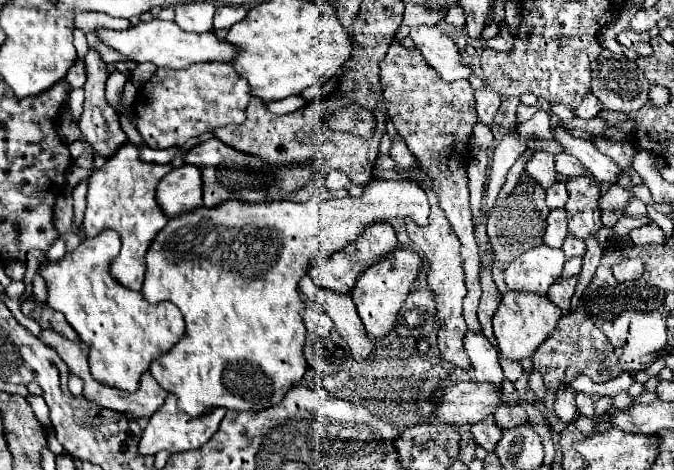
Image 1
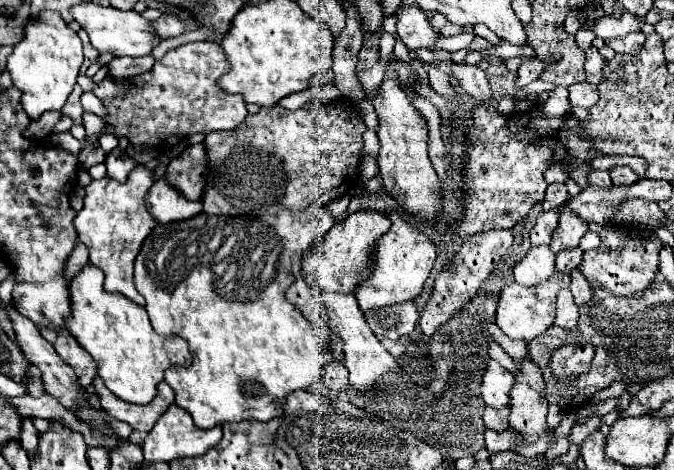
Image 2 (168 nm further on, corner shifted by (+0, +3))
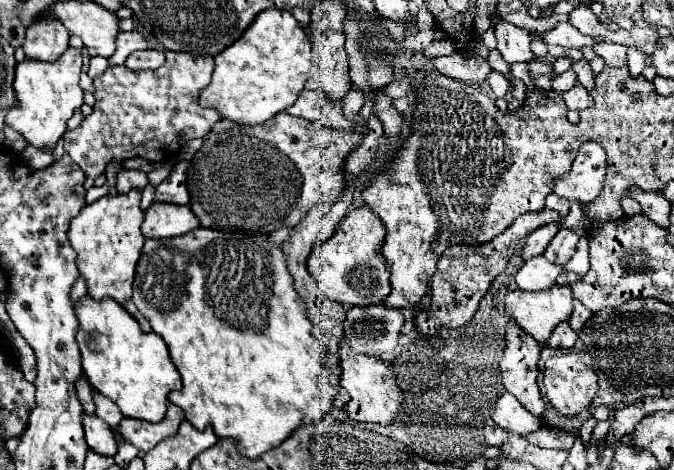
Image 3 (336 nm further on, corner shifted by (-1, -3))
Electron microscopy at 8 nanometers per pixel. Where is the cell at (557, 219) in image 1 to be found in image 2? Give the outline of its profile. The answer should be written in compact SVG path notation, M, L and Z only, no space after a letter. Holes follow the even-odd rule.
M546 210L546 212L542 212L542 214L538 216L538 220L536 220L536 226L534 226L532 232L530 232L530 242L532 242L534 246L538 246L538 244L550 244L552 232L554 232L554 228L556 228L556 224L558 224L558 218L560 218L560 214L558 214L556 210Z

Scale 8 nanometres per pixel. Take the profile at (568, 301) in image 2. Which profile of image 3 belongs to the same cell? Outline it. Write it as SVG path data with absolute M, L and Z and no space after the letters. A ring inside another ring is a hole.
M561 322L555 332L551 334L551 338L547 340L547 346L549 348L573 348L573 344L577 342L577 334L571 330L571 326L565 322Z

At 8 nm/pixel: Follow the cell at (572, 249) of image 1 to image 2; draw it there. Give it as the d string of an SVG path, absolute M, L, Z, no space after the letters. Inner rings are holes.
M564 248L564 252L556 254L556 270L572 272L580 266L582 259L583 251L580 248Z

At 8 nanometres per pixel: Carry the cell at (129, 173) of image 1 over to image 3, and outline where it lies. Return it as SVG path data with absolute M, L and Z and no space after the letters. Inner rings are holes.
M131 190L129 194L103 196L93 204L87 204L73 220L69 228L69 242L77 252L77 268L81 278L87 282L87 294L93 300L113 298L119 302L131 316L137 318L141 330L151 332L149 322L141 316L141 312L131 306L131 284L135 276L135 264L139 260L143 248L143 212L139 208L141 192Z

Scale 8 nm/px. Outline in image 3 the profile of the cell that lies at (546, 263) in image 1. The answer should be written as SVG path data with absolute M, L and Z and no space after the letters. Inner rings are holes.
M535 256L521 266L521 270L515 274L515 282L521 290L539 292L539 290L547 290L549 286L553 286L555 278L561 272L563 268L557 264L551 264L545 256Z

